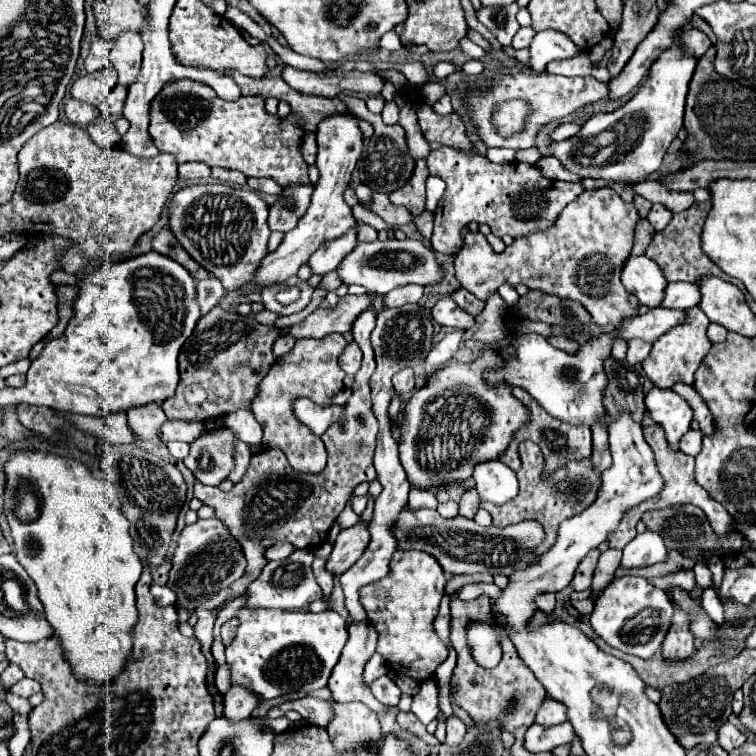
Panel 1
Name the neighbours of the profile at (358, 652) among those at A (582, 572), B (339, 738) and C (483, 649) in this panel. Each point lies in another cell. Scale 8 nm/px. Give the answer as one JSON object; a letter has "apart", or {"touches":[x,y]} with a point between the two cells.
{"A":"apart","B":{"touches":[356,701]},"C":"apart"}

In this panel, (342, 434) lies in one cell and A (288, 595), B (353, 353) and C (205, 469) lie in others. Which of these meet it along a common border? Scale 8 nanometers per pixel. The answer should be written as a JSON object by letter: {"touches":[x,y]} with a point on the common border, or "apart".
{"A":{"touches":[253,579]},"B":{"touches":[362,355]},"C":{"touches":[206,484]}}

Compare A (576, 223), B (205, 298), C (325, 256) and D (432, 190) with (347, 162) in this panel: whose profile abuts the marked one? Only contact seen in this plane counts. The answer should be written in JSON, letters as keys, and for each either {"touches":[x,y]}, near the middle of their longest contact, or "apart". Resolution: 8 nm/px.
{"A":"apart","B":{"touches":[221,298]},"C":{"touches":[329,240]},"D":"apart"}

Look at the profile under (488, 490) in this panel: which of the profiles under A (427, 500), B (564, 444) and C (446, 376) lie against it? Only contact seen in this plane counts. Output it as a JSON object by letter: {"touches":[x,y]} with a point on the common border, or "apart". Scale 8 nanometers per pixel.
{"A":"apart","B":{"touches":[507,465]},"C":{"touches":[482,462]}}

